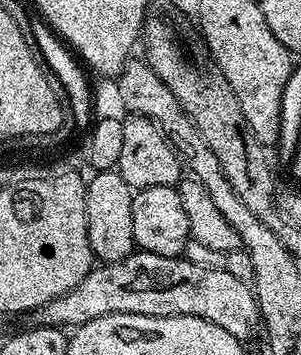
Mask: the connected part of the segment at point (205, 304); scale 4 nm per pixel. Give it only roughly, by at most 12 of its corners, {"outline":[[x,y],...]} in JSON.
{"outline":[[134,251],[28,314],[68,330],[103,315],[198,317],[248,339],[250,283]]}

